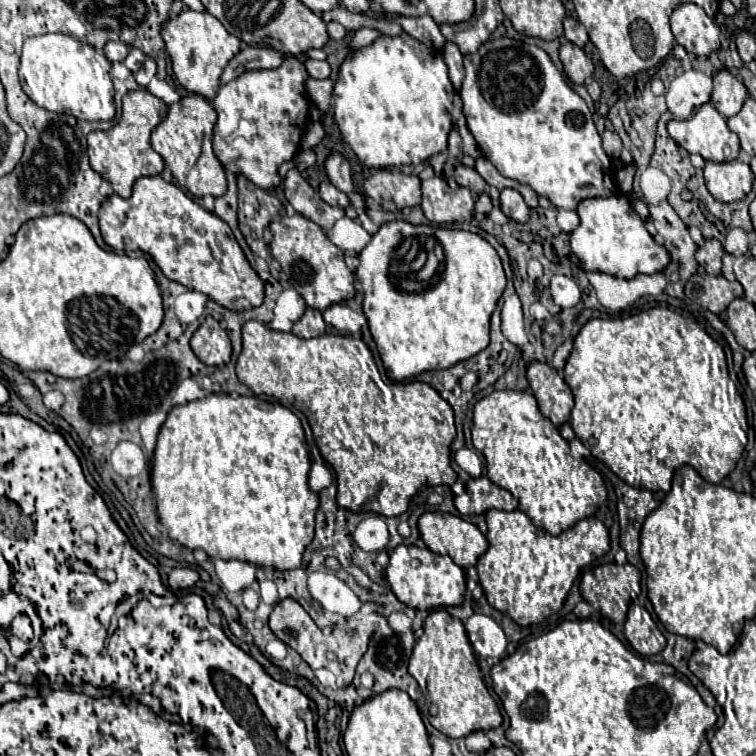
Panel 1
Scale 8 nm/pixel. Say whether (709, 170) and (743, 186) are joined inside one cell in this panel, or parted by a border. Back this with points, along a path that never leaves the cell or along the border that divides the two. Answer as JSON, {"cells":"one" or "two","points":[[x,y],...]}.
{"cells":"one","points":[[730,174]]}

